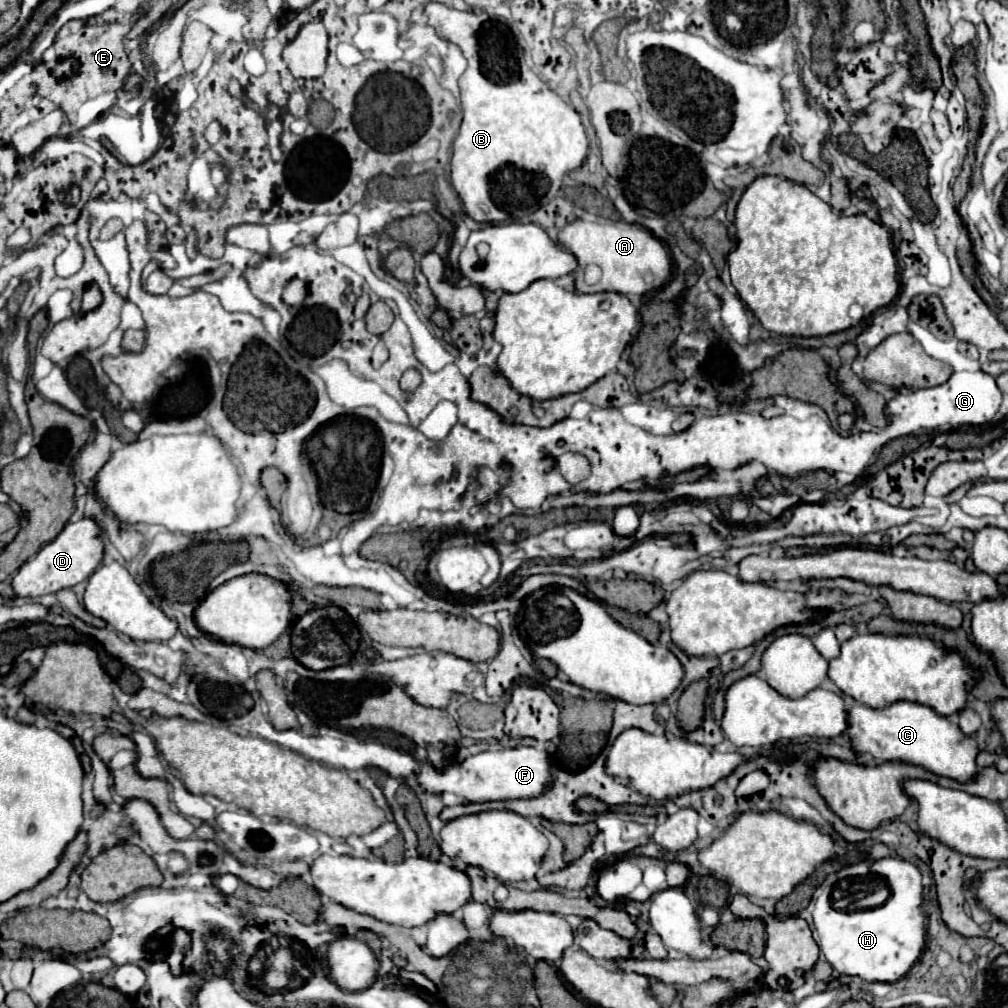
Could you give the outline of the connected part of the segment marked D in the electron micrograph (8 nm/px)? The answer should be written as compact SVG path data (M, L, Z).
M81 519L77 523L67 523L65 529L51 543L43 545L31 561L25 561L19 567L17 575L11 579L13 597L35 599L47 593L57 593L59 589L69 589L85 581L101 565L103 541L105 541L105 535L93 519Z

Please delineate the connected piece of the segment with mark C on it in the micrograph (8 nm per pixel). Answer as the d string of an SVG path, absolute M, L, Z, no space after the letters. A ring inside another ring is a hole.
M899 701L885 709L873 709L867 705L853 705L847 709L847 729L851 749L857 755L869 755L875 761L903 761L921 765L923 769L951 777L957 781L967 781L979 773L975 757L979 753L977 743L961 733L959 725L937 715L931 707Z

